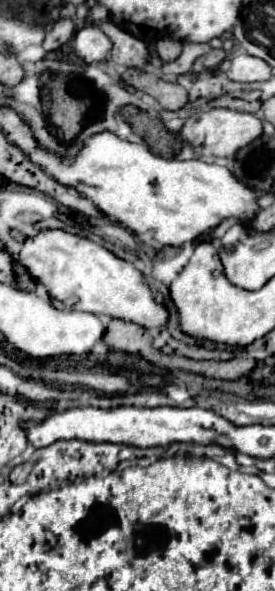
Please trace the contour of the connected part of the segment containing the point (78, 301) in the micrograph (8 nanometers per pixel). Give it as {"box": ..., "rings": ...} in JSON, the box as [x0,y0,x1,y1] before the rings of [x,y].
{"box":[18,230,170,328],"rings":[[[44,230],[36,238],[28,238],[24,242],[18,260],[28,268],[36,282],[48,286],[56,308],[110,316],[144,328],[162,328],[170,318],[168,306],[154,300],[144,274],[132,262],[114,256],[88,238],[80,238],[64,230]]]}

